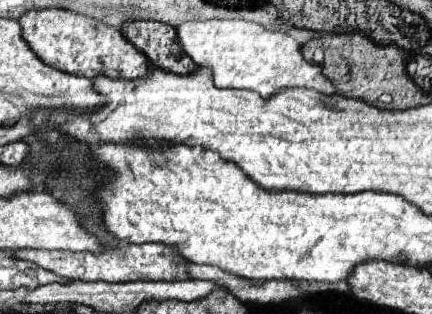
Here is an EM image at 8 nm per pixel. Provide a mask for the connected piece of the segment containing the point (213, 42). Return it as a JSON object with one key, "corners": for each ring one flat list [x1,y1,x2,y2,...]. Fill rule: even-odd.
{"corners":[[244,19,184,21,176,31,184,53,196,65,208,67,218,87,250,89,262,97,270,97,282,87,310,87,326,95,334,93,334,85,322,75,322,67,308,63,300,53,300,45,288,33,268,31]]}

